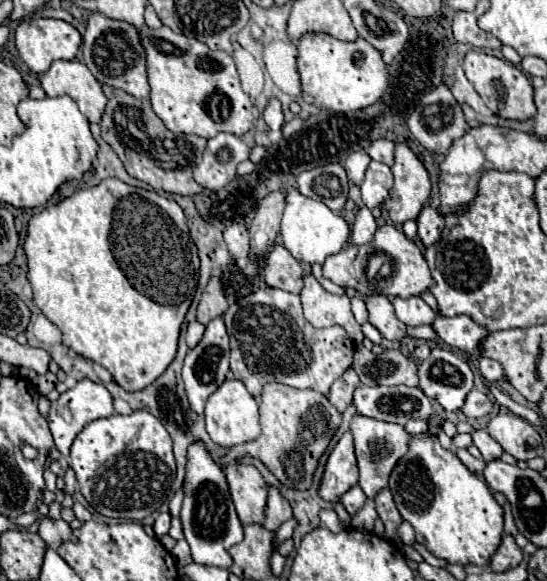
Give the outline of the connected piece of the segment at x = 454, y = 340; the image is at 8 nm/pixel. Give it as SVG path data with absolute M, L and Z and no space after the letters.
M436 314L432 328L440 340L450 344L452 348L458 348L458 350L470 352L470 354L478 352L480 340L488 334L484 328L480 328L468 316L452 316L450 318L450 316Z

